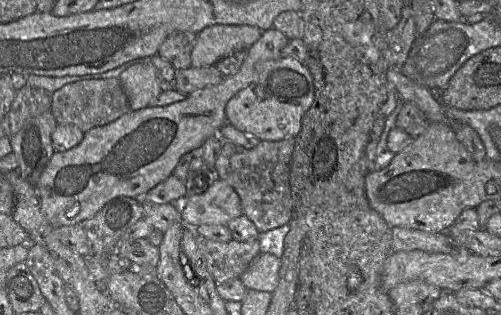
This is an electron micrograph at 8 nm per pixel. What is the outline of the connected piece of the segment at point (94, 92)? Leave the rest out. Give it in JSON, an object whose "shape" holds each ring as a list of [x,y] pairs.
{"shape":[[[119,78],[92,79],[66,84],[52,94],[51,112],[58,124],[75,125],[84,133],[107,125],[130,112]]]}

